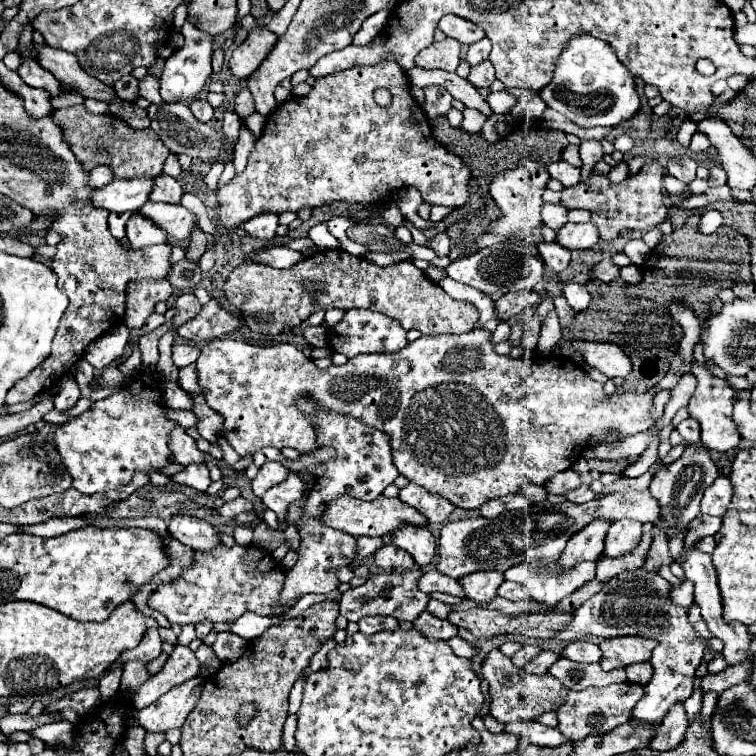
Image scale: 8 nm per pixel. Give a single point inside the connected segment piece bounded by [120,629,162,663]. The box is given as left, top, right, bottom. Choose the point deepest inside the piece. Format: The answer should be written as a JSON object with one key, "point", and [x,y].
{"point":[150,646]}

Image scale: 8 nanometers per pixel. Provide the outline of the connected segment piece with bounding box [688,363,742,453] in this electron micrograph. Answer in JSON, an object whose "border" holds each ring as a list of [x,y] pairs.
{"border":[[[694,363],[694,375],[698,379],[698,387],[688,403],[690,409],[690,417],[698,419],[700,427],[702,427],[702,443],[708,449],[714,451],[734,451],[740,445],[740,433],[738,433],[738,425],[734,425],[732,421],[732,397],[734,397],[734,389],[724,381],[714,377],[710,371],[706,371],[704,367],[700,367],[698,363]]]}

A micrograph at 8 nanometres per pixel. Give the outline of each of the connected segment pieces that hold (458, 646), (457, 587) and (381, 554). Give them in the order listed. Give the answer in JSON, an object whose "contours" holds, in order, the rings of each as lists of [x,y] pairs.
{"contours":[[[[454,637],[452,641],[448,641],[448,645],[452,647],[452,651],[454,651],[458,657],[464,657],[464,659],[472,659],[472,657],[478,653],[478,649],[476,649],[474,645],[470,645],[468,641],[464,641],[464,639],[460,639],[460,637]]],[[[436,569],[426,571],[418,583],[418,587],[424,593],[446,593],[446,595],[454,595],[460,599],[466,599],[466,593],[462,589],[462,585],[456,579],[450,579],[448,575],[438,573]]],[[[384,545],[374,553],[374,561],[384,571],[410,571],[414,569],[414,559],[410,553],[396,545]]]]}

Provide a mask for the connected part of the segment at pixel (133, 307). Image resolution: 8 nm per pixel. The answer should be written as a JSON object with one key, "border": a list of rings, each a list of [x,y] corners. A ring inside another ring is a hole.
{"border":[[[168,279],[132,281],[126,289],[126,313],[122,317],[122,323],[128,329],[140,329],[146,323],[146,317],[154,313],[156,303],[168,301],[170,295],[172,287]]]}

